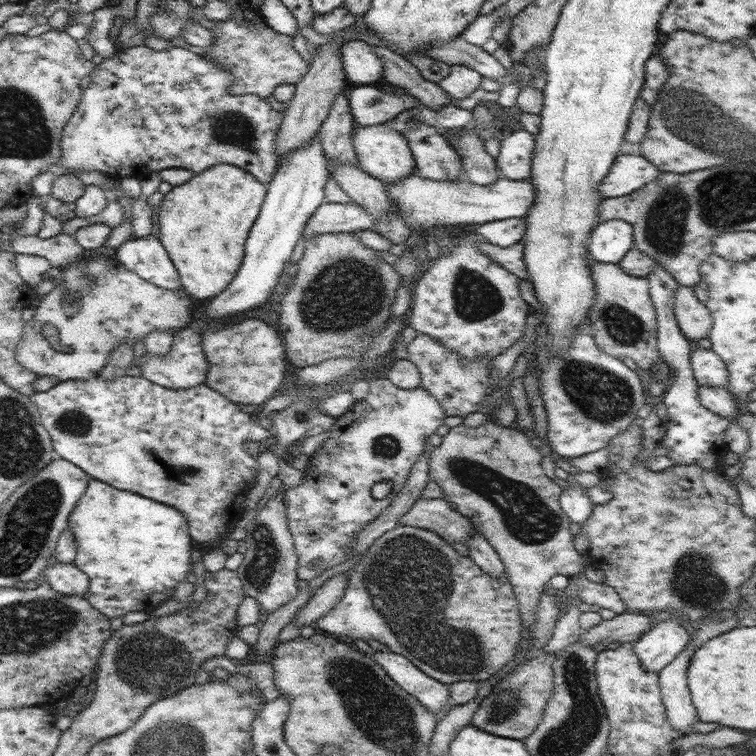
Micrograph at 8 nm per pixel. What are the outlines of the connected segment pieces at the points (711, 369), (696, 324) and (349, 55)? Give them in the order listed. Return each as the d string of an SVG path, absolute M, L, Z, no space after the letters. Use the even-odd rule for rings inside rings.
M697 348L690 356L693 375L699 386L726 388L730 386L730 375L726 363L711 348Z
M679 285L674 296L674 314L682 334L695 342L708 337L712 317L697 288Z
M350 40L342 44L341 63L348 82L370 85L383 78L384 62L374 51L374 47L364 40Z

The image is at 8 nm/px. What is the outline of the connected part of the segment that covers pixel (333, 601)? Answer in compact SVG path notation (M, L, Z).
M350 571L336 574L332 578L323 582L322 586L316 589L315 594L308 600L302 612L295 618L295 624L299 628L304 625L315 626L315 622L320 617L330 612L341 601L346 592L346 582L348 582Z

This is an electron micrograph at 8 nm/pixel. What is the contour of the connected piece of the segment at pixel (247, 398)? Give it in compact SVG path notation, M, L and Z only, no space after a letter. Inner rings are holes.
M246 318L237 324L230 324L218 330L209 330L207 325L200 329L204 335L201 336L201 346L208 358L208 376L205 384L208 388L223 394L228 400L242 405L253 405L257 408L264 406L269 398L279 391L280 384L284 380L286 370L287 354L284 340L280 332L260 319Z

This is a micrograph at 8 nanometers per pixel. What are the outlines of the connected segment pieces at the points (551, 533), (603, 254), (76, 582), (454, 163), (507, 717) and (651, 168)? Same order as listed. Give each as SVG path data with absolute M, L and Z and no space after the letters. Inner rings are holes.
M488 418L487 422L476 427L464 423L450 427L440 447L434 448L430 455L429 481L444 490L444 499L464 513L499 554L518 602L520 622L526 630L530 630L536 624L540 596L550 578L556 574L570 578L577 576L584 572L588 563L584 562L582 553L574 546L575 528L560 506L563 488L543 473L543 456L539 450L532 446L531 439L521 431L513 432L512 428L497 424L496 419Z
M622 219L598 223L587 246L591 260L612 264L618 264L631 248L634 248L632 224Z
M54 563L43 573L45 581L50 584L54 592L60 592L66 596L84 596L88 590L88 575L73 563Z
M424 121L412 123L403 134L408 140L416 171L422 177L438 181L456 181L465 176L458 151L435 126Z
M545 652L534 654L530 660L516 666L516 670L512 670L508 676L500 678L488 696L480 702L478 710L472 717L472 726L496 736L521 741L532 734L542 722L548 699L554 693L552 664L556 661L556 657L558 657L556 654Z
M623 151L600 182L600 198L624 196L658 178L661 170L640 153Z

